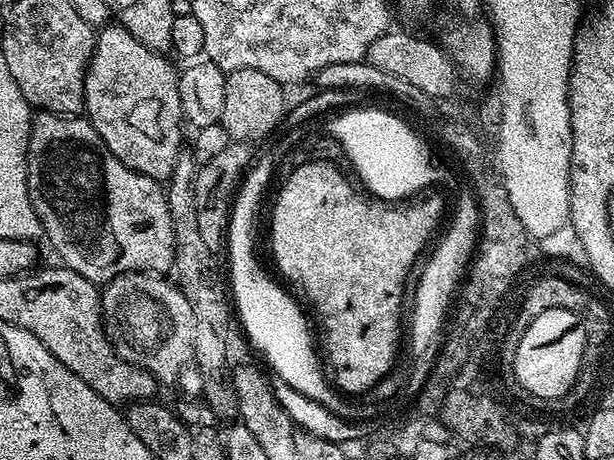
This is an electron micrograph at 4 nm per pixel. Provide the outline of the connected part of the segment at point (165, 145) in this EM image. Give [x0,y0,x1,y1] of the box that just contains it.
[84,24,184,180]

